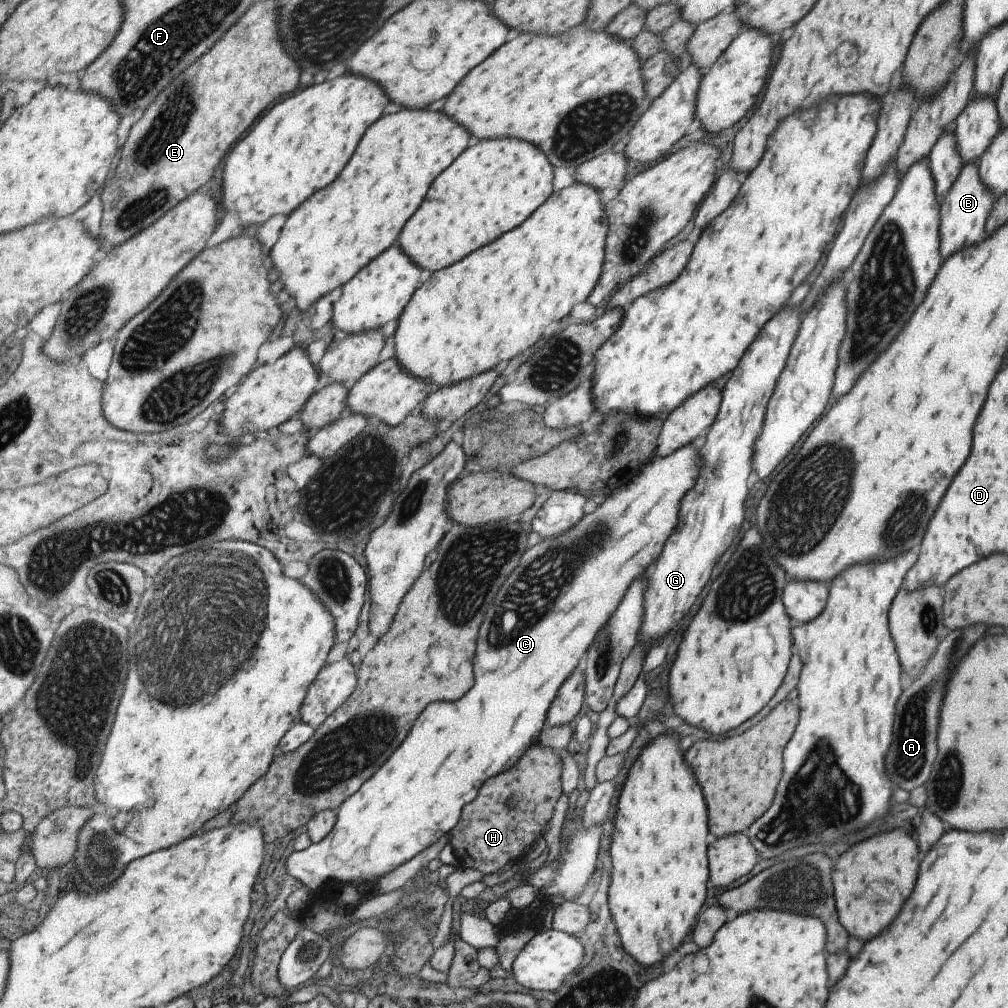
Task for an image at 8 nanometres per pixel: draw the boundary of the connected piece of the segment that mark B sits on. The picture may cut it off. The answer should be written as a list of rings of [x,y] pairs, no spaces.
[[[974,162],[963,163],[938,206],[938,249],[941,256],[947,256],[951,250],[977,244],[984,238],[985,221],[994,199],[994,194],[980,181],[978,166]]]

